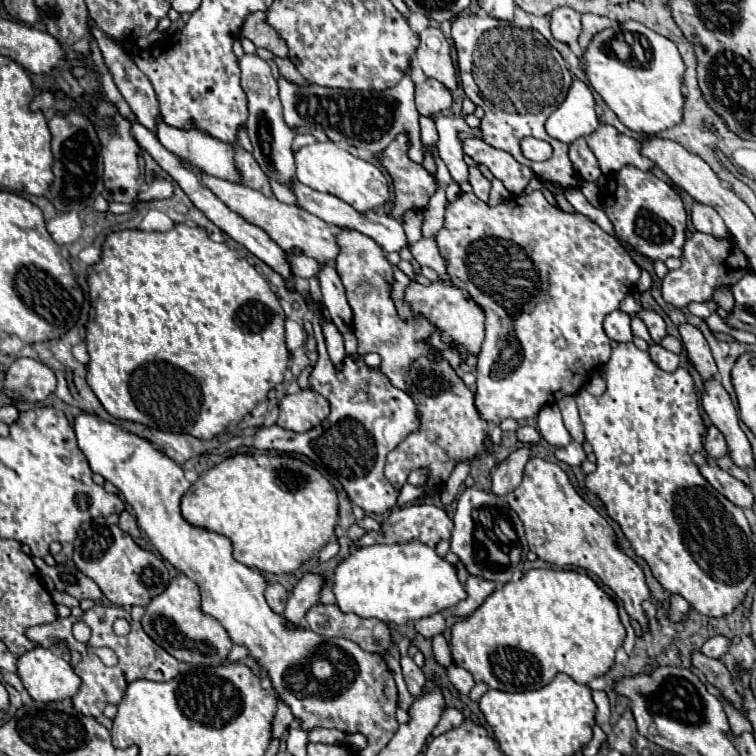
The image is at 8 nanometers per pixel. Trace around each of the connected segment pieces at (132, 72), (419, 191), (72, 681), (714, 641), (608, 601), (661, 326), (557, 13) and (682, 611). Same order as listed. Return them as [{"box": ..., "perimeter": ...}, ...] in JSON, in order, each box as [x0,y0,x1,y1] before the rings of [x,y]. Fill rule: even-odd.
[{"box":[90,26,158,132],"perimeter":[[[90,26],[90,36],[92,36],[92,38],[94,38],[94,42],[98,44],[98,48],[100,48],[100,52],[102,52],[102,58],[104,58],[104,64],[106,64],[106,66],[108,66],[108,70],[112,72],[114,82],[116,82],[116,86],[118,86],[118,90],[122,92],[122,96],[124,96],[124,98],[126,98],[126,102],[130,104],[130,108],[132,108],[132,112],[136,114],[138,122],[140,122],[140,124],[144,124],[148,130],[156,132],[158,100],[156,100],[156,94],[154,94],[154,90],[152,90],[150,80],[144,76],[144,72],[140,72],[140,68],[136,68],[136,64],[134,64],[132,56],[130,56],[130,54],[128,54],[128,52],[126,52],[118,42],[114,42],[110,36],[106,36],[100,28]]]},{"box":[382,134,436,216],"perimeter":[[[400,134],[392,144],[382,152],[382,166],[392,176],[396,188],[396,200],[392,216],[402,216],[410,208],[426,208],[430,196],[436,192],[436,178],[424,170],[424,166],[414,164],[406,156],[408,138]]]},{"box":[18,648,82,702],"perimeter":[[[34,648],[20,656],[18,676],[36,702],[58,702],[72,698],[82,680],[74,668],[48,648]]]},{"box":[702,636,730,658],"perimeter":[[[714,636],[704,642],[704,646],[702,646],[702,654],[706,654],[706,656],[710,656],[710,658],[720,658],[722,654],[726,654],[728,652],[728,646],[730,646],[730,642],[728,642],[728,638],[724,636]]]},{"box":[450,568,624,692],"perimeter":[[[536,568],[518,582],[500,586],[472,616],[458,620],[450,648],[454,664],[468,670],[476,682],[522,692],[546,686],[560,672],[578,684],[606,674],[624,638],[618,604],[588,574]]]},{"box":[638,310,666,342],"perimeter":[[[640,310],[638,318],[646,324],[654,342],[660,342],[666,336],[666,324],[664,324],[662,316],[658,316],[654,310]]]},{"box":[550,8,580,42],"perimeter":[[[556,8],[550,14],[552,36],[560,42],[576,42],[580,34],[580,14],[572,8]]]},{"box":[670,596,690,620],"perimeter":[[[672,596],[672,600],[670,600],[670,620],[686,618],[688,610],[690,610],[690,604],[682,596]]]}]

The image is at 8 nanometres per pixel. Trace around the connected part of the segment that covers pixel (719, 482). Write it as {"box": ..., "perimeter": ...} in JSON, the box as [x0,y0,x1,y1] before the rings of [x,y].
{"box":[700,464,754,508],"perimeter":[[[704,464],[700,466],[700,474],[720,492],[724,494],[730,502],[734,502],[736,506],[742,506],[742,508],[750,508],[754,498],[752,498],[752,492],[740,482],[736,480],[734,476],[730,476],[728,472],[720,470],[716,464]]]}

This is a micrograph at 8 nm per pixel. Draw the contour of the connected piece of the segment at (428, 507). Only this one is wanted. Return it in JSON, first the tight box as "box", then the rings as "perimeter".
{"box":[356,502,452,546],"perimeter":[[[416,502],[404,508],[392,510],[390,518],[382,524],[384,536],[368,532],[356,544],[370,546],[376,542],[412,542],[420,540],[422,544],[436,546],[440,540],[448,540],[452,534],[452,520],[448,514],[434,504]]]}

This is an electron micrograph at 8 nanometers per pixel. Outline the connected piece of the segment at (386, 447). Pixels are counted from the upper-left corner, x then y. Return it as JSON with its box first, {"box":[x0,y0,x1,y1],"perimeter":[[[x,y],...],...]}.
{"box":[254,328,420,514],"perimeter":[[[316,328],[314,338],[318,344],[318,362],[310,374],[310,384],[312,390],[330,402],[330,416],[320,426],[302,434],[280,428],[278,424],[270,428],[262,426],[254,436],[254,448],[308,456],[314,464],[340,480],[352,504],[358,504],[368,514],[384,514],[394,508],[398,498],[398,492],[384,476],[384,460],[408,434],[420,428],[416,404],[406,392],[394,388],[380,370],[366,368],[362,358],[354,362],[352,356],[348,356],[344,368],[336,370],[328,358],[320,328]]]}

